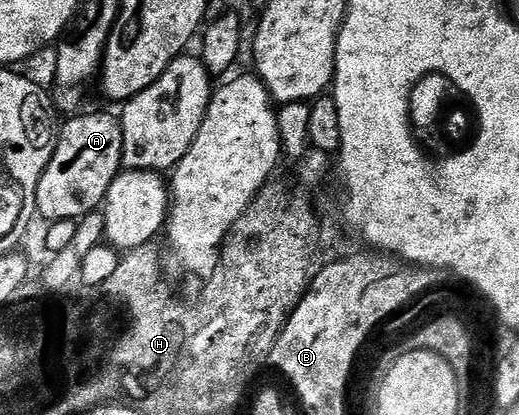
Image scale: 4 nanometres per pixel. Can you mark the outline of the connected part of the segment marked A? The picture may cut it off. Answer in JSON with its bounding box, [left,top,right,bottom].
[37,113,125,223]

